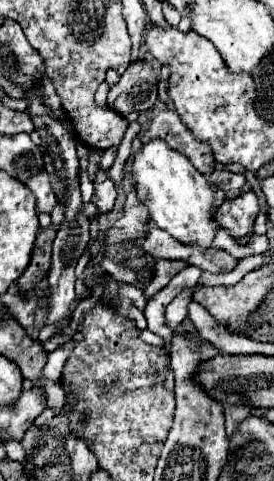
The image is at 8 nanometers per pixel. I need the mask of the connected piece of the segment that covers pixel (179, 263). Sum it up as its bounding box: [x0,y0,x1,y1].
[143,260,187,300]

